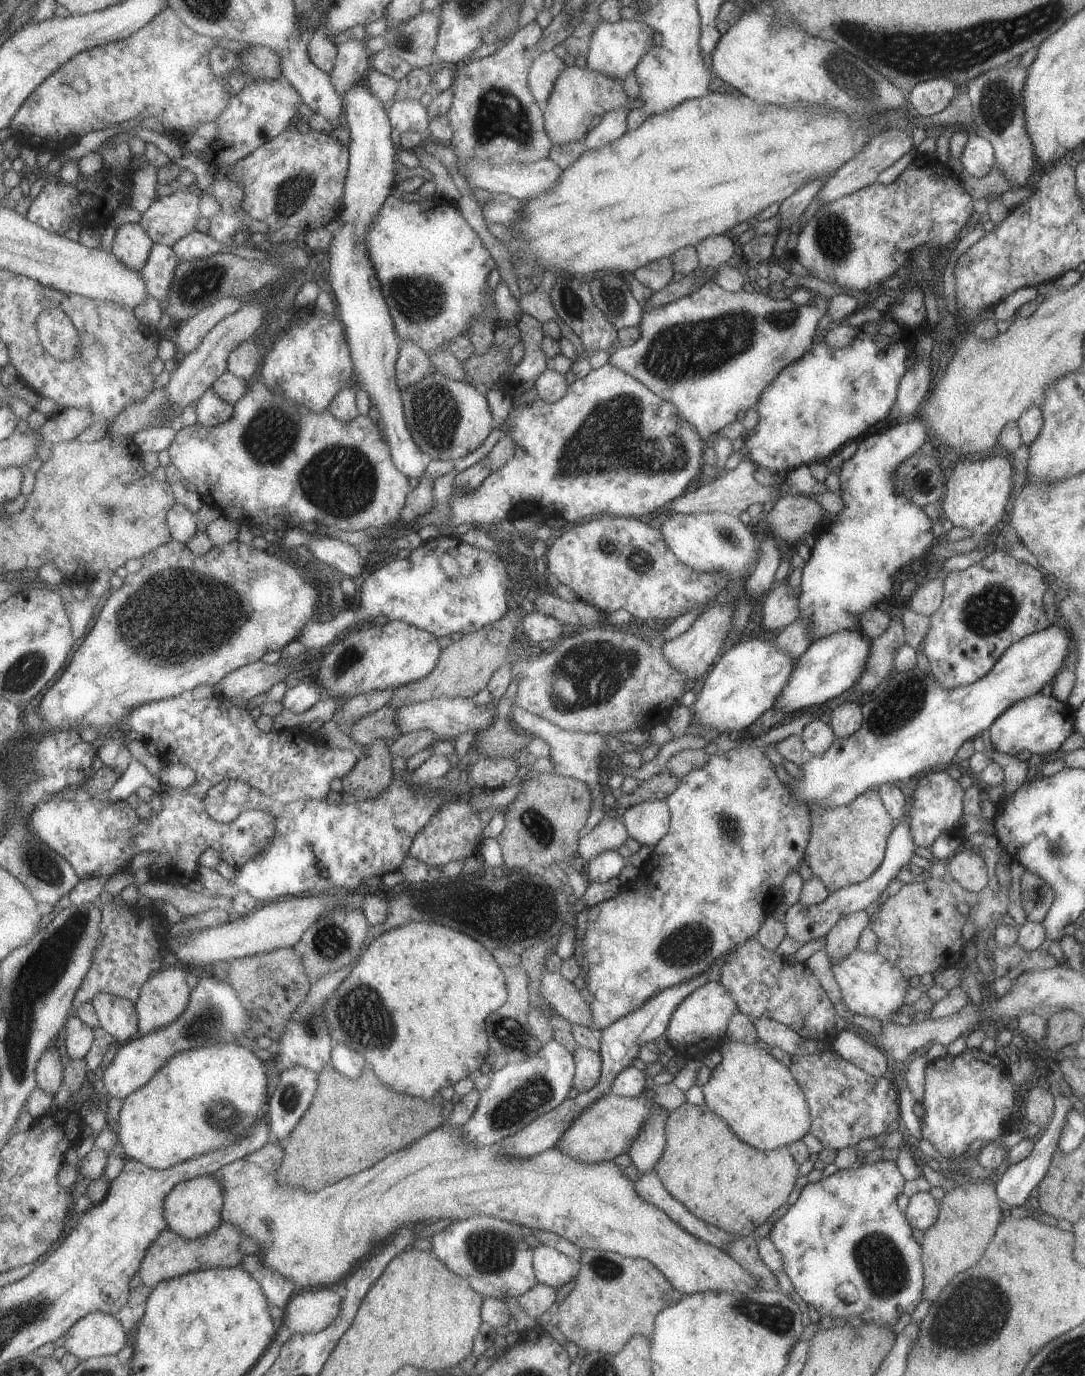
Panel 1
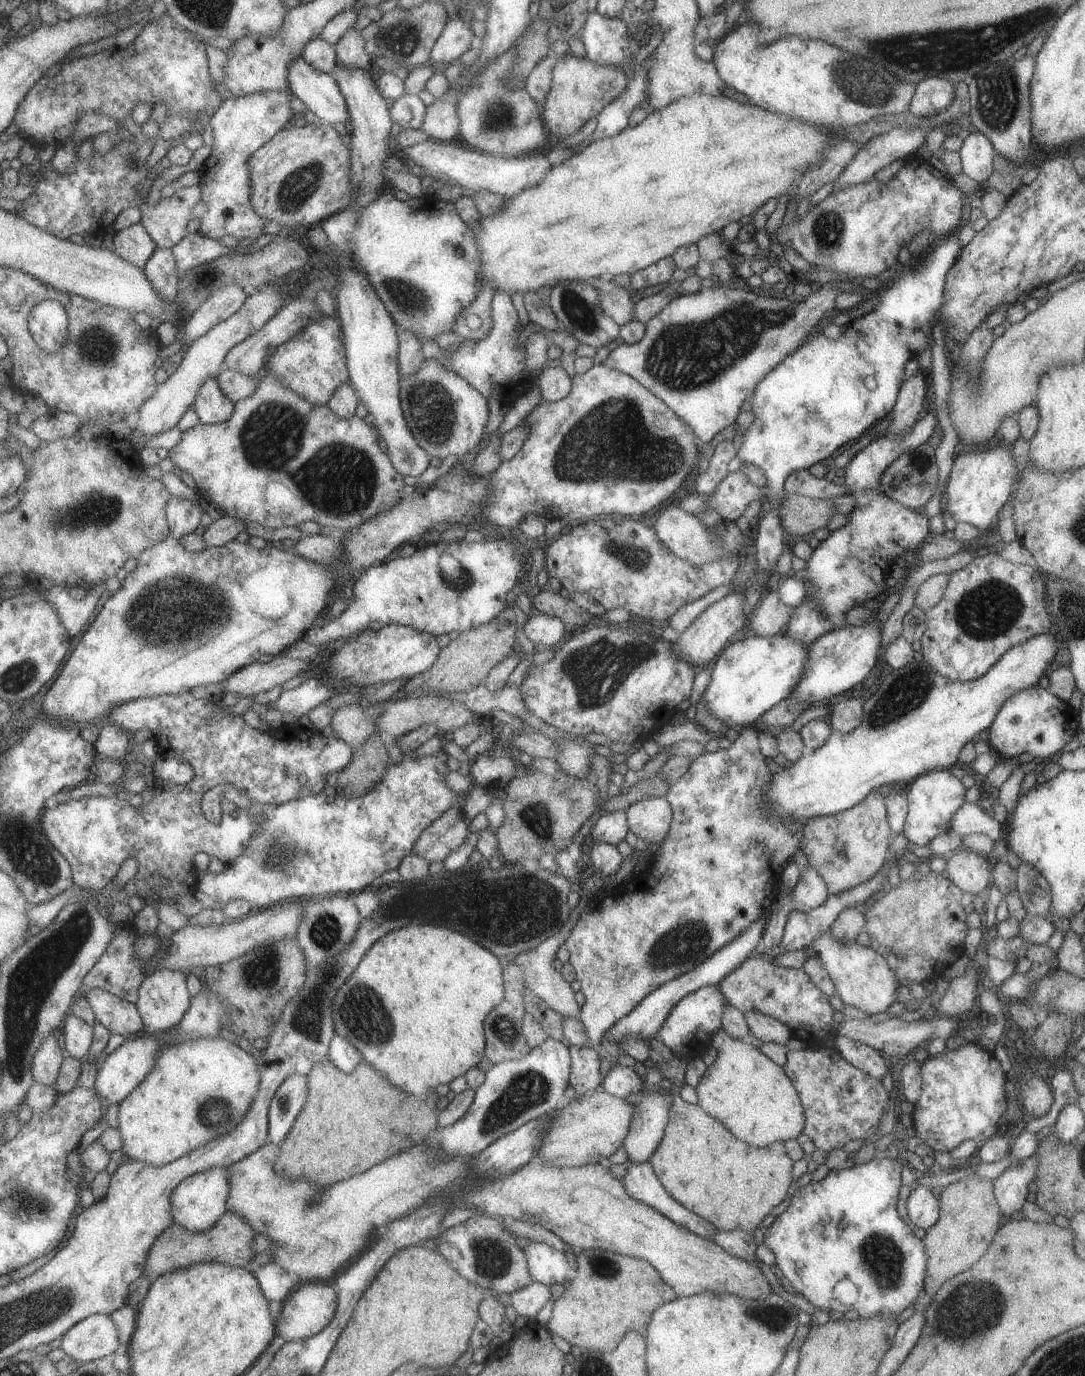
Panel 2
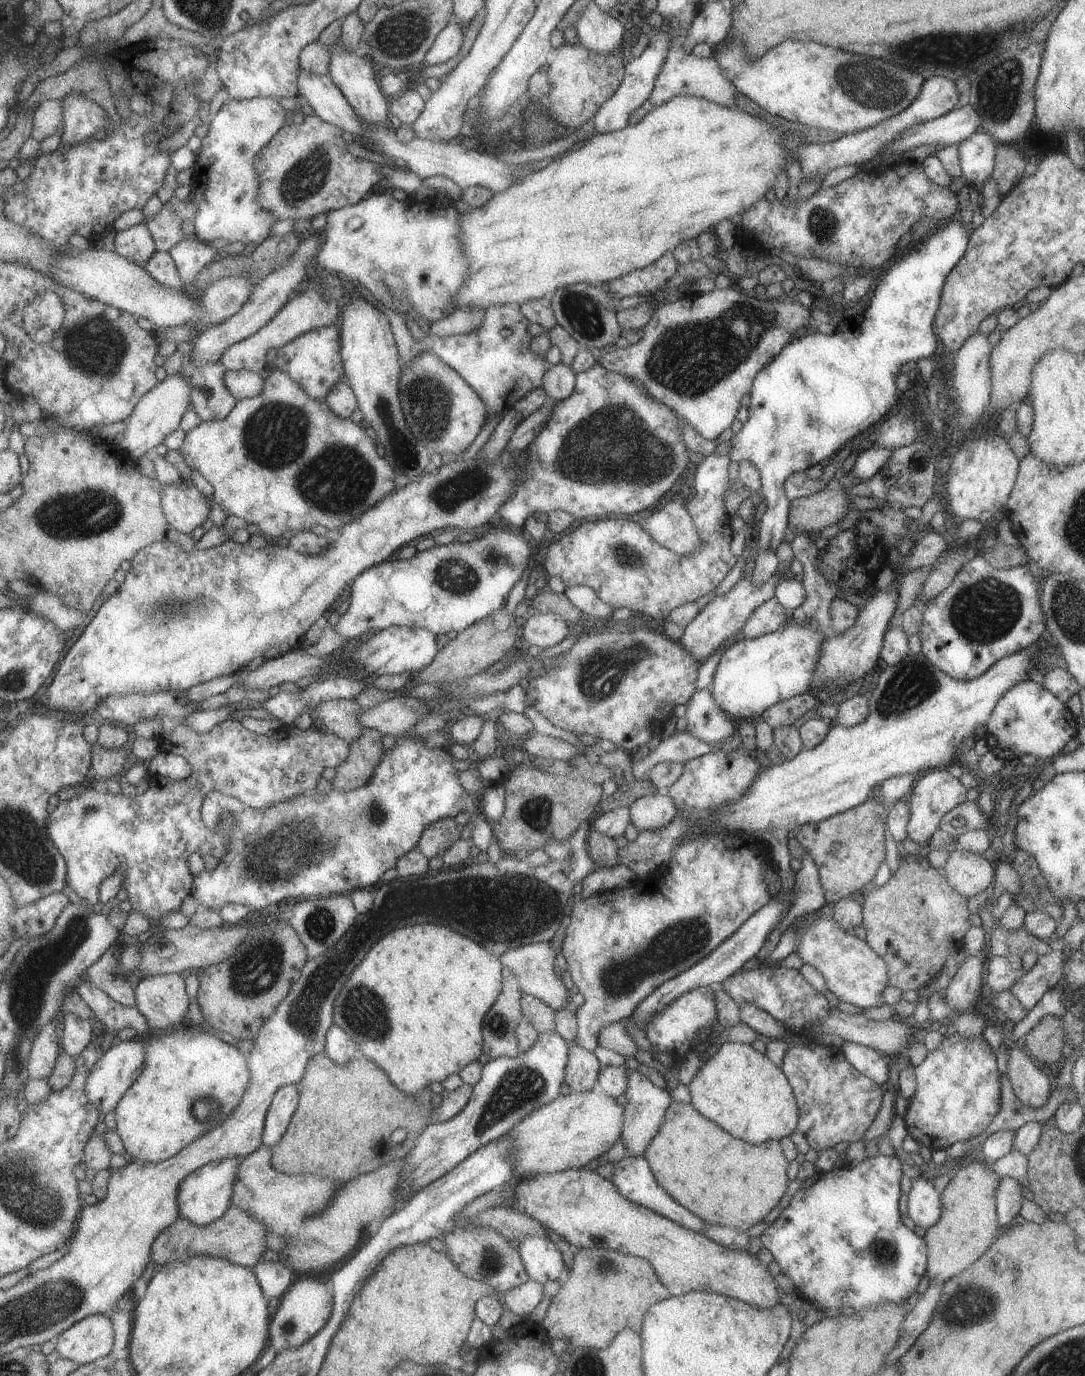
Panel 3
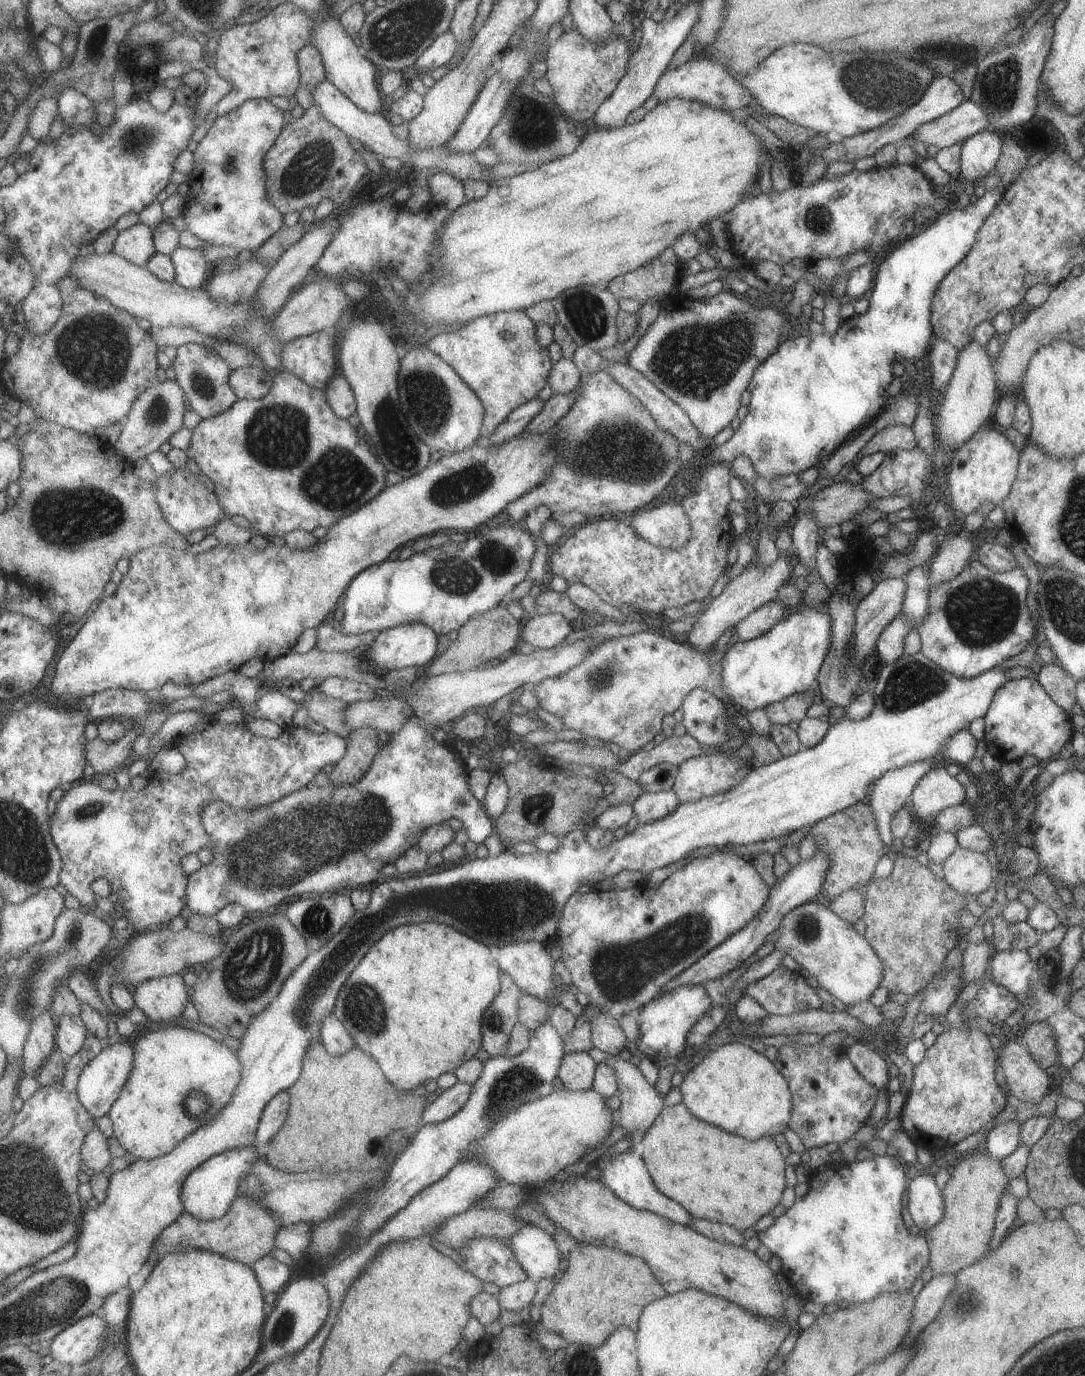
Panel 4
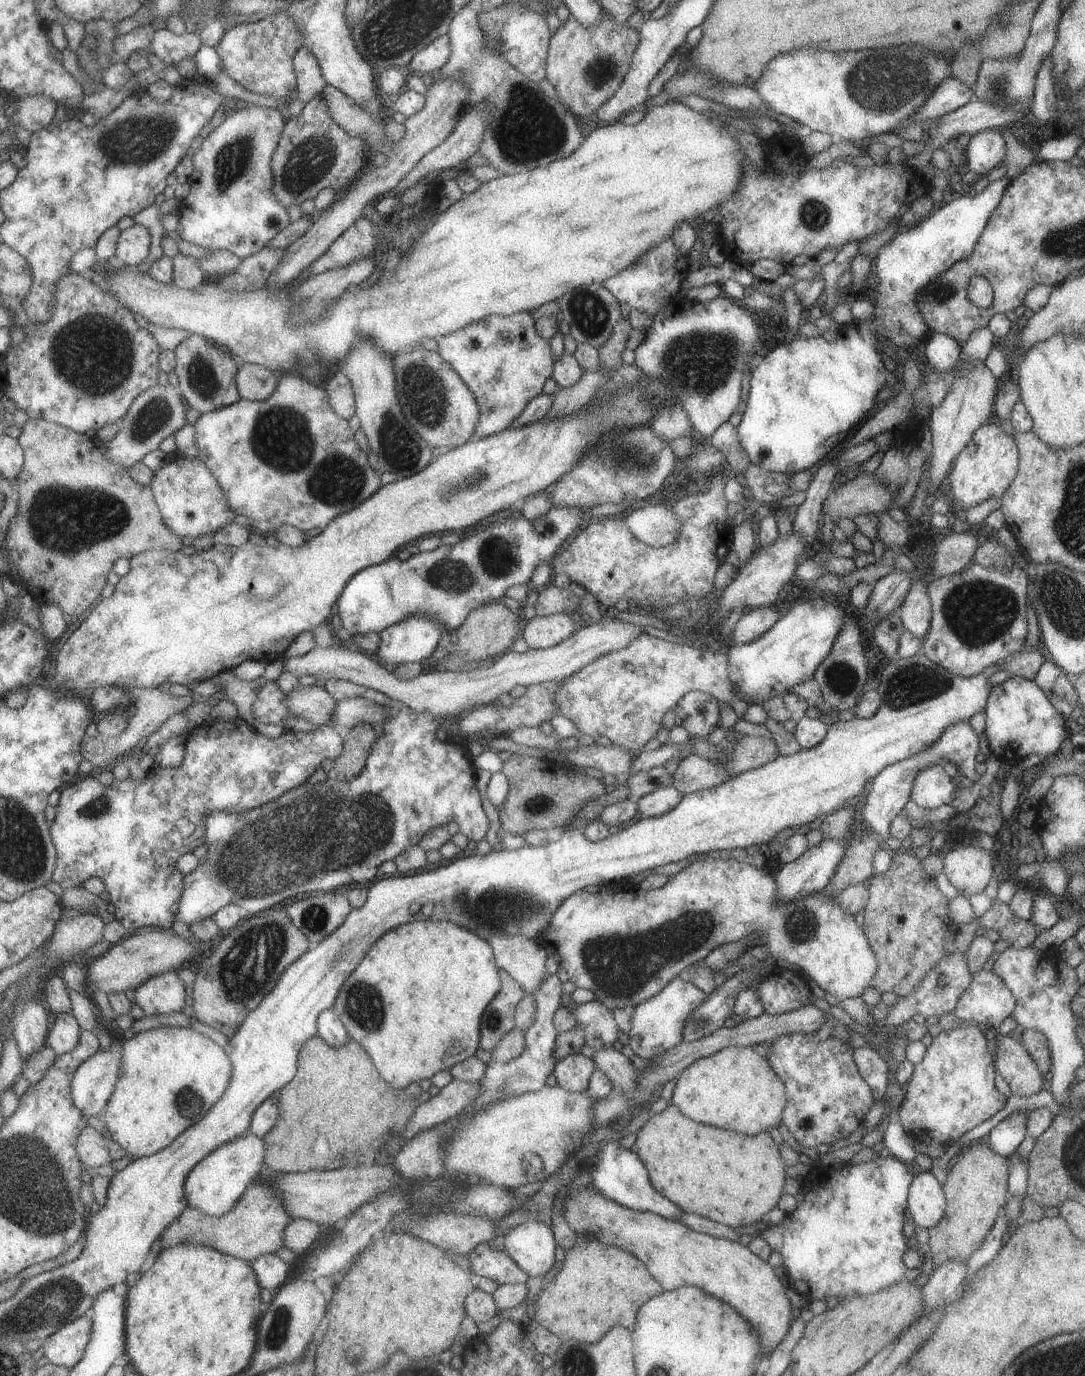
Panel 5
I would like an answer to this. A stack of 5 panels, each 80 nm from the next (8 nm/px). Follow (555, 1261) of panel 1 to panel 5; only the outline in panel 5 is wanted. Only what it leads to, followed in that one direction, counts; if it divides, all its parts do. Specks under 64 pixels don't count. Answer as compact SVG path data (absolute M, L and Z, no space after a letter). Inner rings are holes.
M521 1219L517 1220L517 1223L513 1230L511 1230L507 1236L505 1236L505 1251L507 1251L516 1261L521 1265L521 1268L525 1269L530 1276L545 1276L545 1272L553 1266L555 1262L555 1240L553 1240L553 1234L551 1230L541 1222L529 1221L523 1222Z

